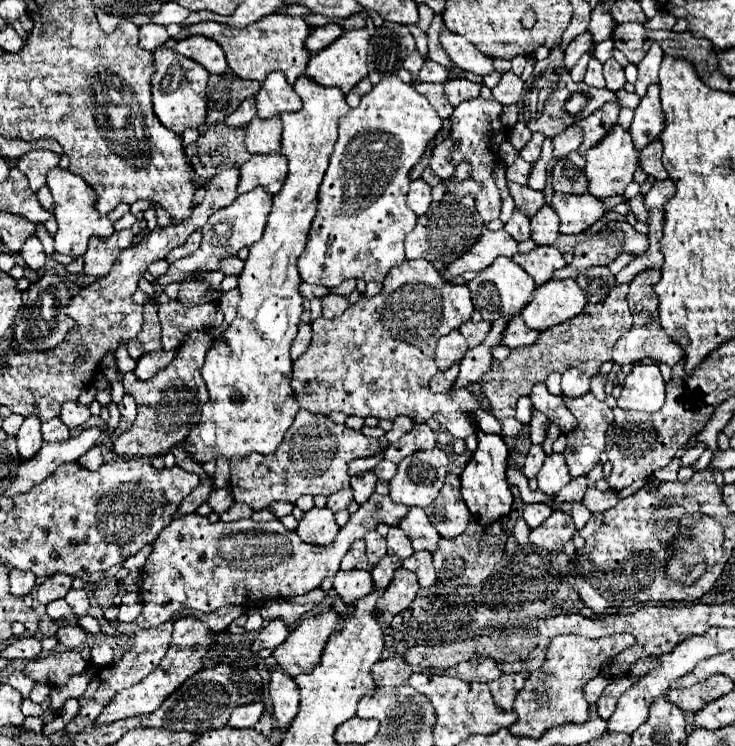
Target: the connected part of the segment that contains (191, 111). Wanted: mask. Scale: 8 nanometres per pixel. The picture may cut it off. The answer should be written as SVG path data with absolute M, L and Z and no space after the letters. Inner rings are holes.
M171 48L155 50L155 74L151 76L151 94L153 94L153 112L163 126L173 130L175 134L183 134L185 130L201 130L205 126L207 116L207 80L209 72Z

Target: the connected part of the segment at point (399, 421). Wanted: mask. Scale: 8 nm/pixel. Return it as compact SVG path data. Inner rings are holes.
M403 416L403 418L395 418L395 420L393 420L393 428L385 434L385 438L387 438L389 442L395 442L395 440L401 438L403 434L407 434L411 426L415 426L415 424L413 424L409 418L405 418L405 416Z

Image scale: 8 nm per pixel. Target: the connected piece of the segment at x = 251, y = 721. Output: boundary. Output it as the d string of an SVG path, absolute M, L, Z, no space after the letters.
M255 700L251 704L243 704L243 706L233 710L233 714L229 718L229 726L233 726L233 728L253 728L259 722L263 710L265 710L265 706L263 706L261 700Z

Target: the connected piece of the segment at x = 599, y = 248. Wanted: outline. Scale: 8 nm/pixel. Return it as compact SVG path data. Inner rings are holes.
M627 220L607 222L605 230L591 234L577 244L573 262L555 272L553 278L577 278L591 266L607 266L623 252L635 256L647 252L647 236L639 234Z

